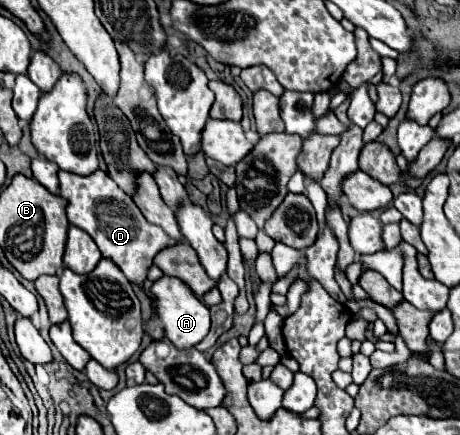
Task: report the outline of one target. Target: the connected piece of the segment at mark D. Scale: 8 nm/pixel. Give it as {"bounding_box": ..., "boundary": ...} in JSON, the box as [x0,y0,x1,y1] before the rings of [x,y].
{"bounding_box":[58,170,176,286],"boundary":[[[60,170],[58,178],[60,196],[68,200],[66,214],[70,224],[86,230],[98,244],[102,256],[114,260],[120,266],[120,270],[124,270],[124,276],[130,282],[138,282],[142,286],[142,282],[146,280],[146,270],[148,266],[152,266],[152,258],[162,248],[176,244],[176,240],[170,238],[160,226],[148,224],[134,200],[128,194],[124,194],[106,172],[96,170],[88,176],[80,176],[74,172]]]}

